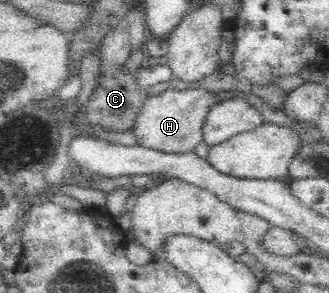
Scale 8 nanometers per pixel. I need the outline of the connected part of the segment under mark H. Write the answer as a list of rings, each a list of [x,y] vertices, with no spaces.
[[[203,87],[165,88],[149,96],[145,101],[139,117],[136,119],[133,133],[137,145],[163,153],[185,153],[194,151],[203,139],[203,125],[206,115],[219,101],[215,91]]]

